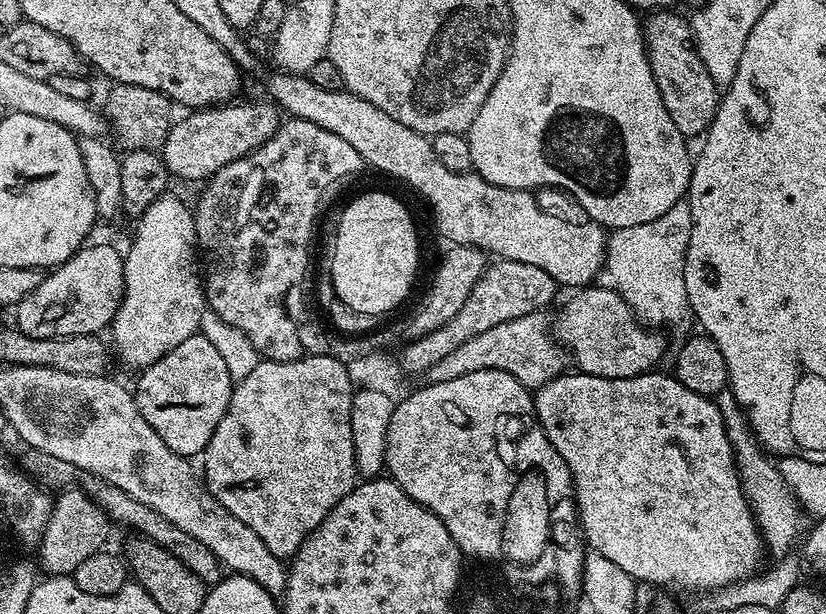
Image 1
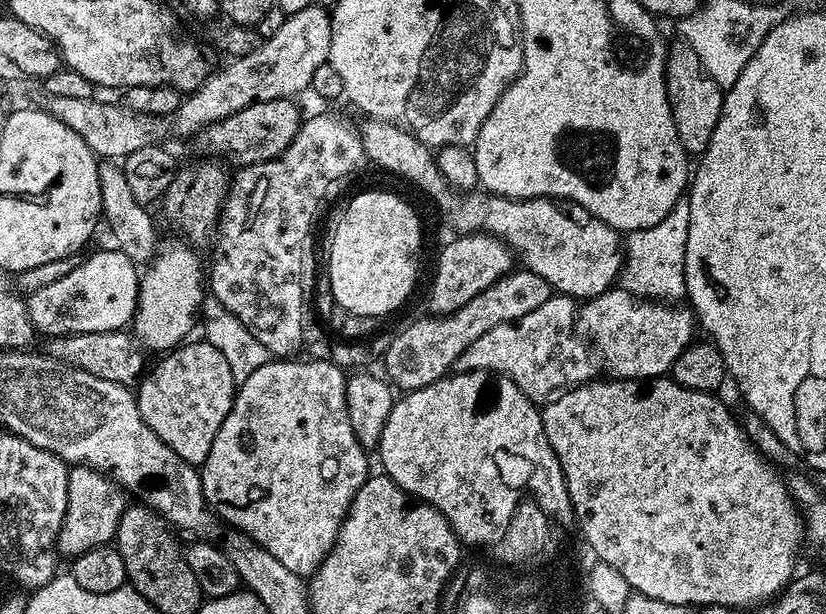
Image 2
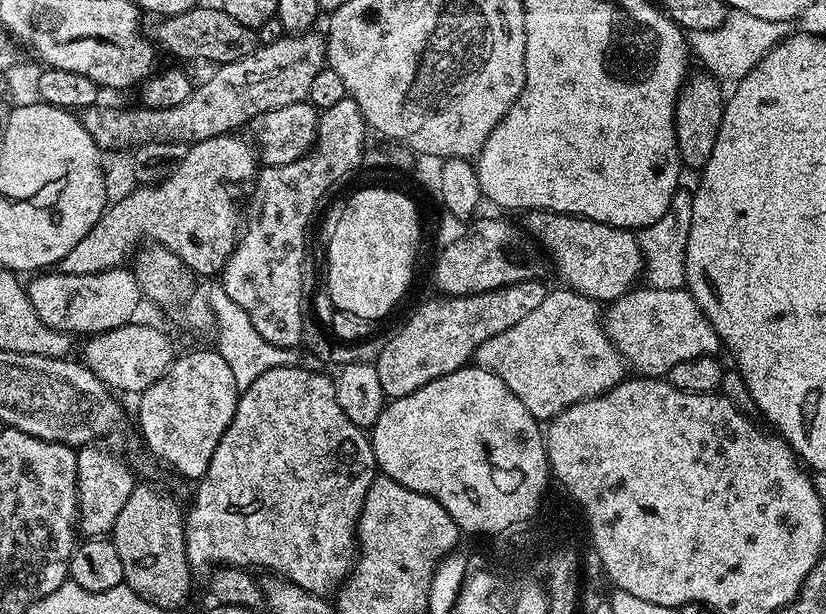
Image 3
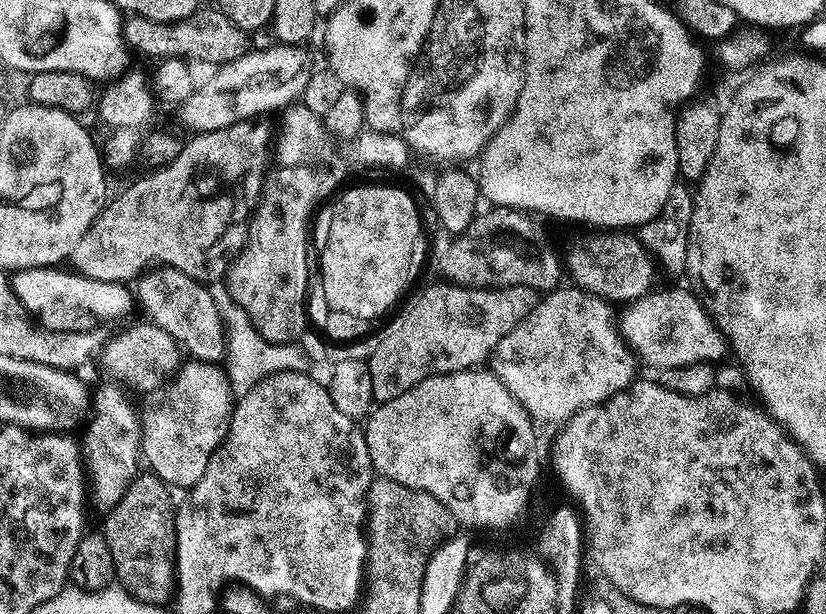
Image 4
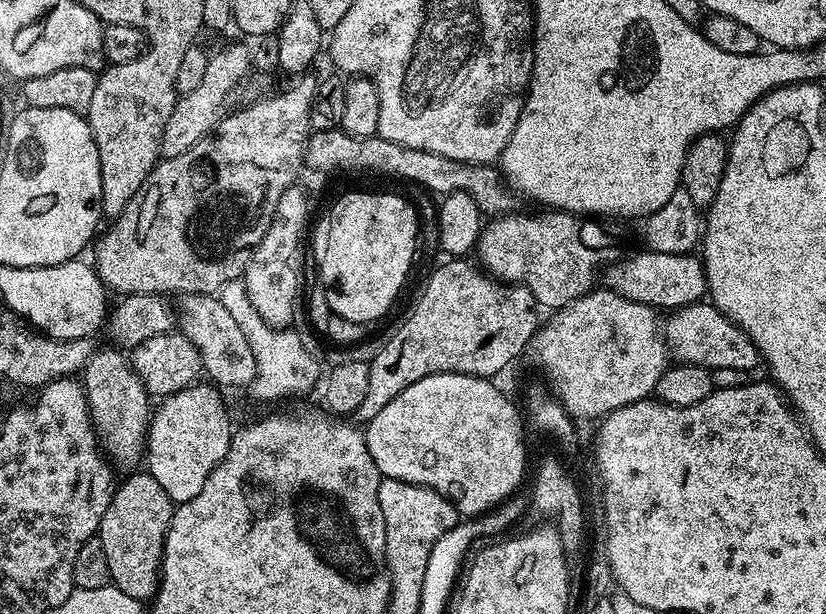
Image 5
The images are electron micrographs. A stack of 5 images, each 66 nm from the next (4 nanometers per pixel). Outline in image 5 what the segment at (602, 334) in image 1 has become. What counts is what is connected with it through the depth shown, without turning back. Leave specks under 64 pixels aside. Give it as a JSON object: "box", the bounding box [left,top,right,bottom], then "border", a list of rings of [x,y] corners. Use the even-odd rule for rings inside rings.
{"box":[662,302,761,372],"border":[[[699,302],[677,308],[662,328],[668,351],[677,361],[697,364],[709,370],[725,368],[728,372],[748,372],[761,363],[754,342],[733,320],[726,318],[710,302]]]}

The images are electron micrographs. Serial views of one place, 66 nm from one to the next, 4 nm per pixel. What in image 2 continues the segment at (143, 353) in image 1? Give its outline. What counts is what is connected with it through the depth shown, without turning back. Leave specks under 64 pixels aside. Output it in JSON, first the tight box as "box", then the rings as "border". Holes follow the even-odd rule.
{"box":[130,243,206,354],"border":[[[187,243],[168,244],[159,249],[153,255],[148,269],[143,269],[140,278],[140,293],[136,302],[136,315],[130,325],[135,339],[139,341],[145,349],[153,348],[156,354],[164,354],[169,350],[185,343],[189,339],[188,331],[192,328],[192,323],[197,323],[202,312],[202,305],[206,295],[206,272],[200,269],[200,260],[195,256],[193,249]]]}

